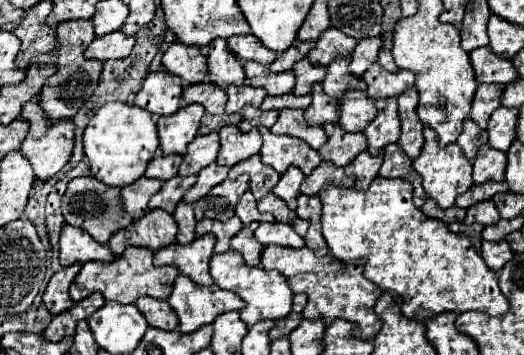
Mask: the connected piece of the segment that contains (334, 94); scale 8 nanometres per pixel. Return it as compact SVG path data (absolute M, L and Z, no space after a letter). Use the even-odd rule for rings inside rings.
M337 58L327 66L327 78L323 82L325 94L331 98L341 98L345 90L365 90L365 82L353 74L349 74L349 58Z

